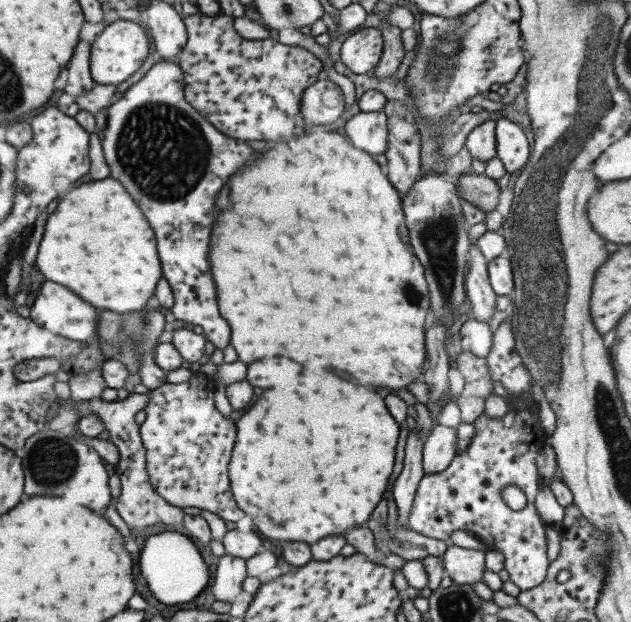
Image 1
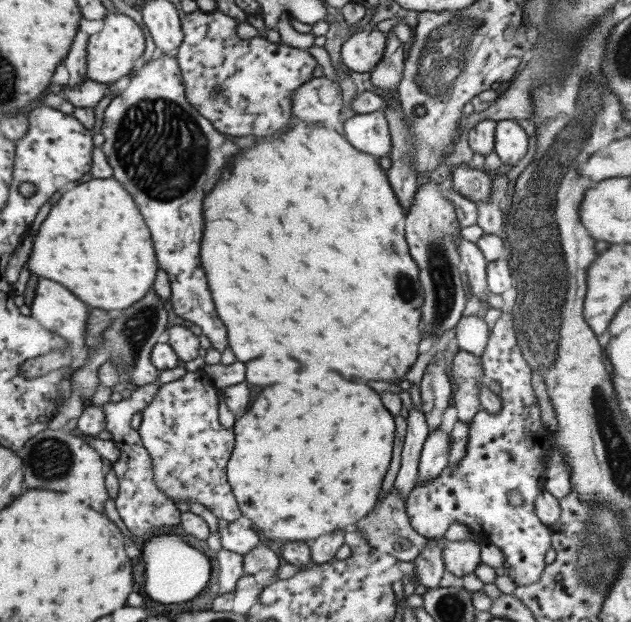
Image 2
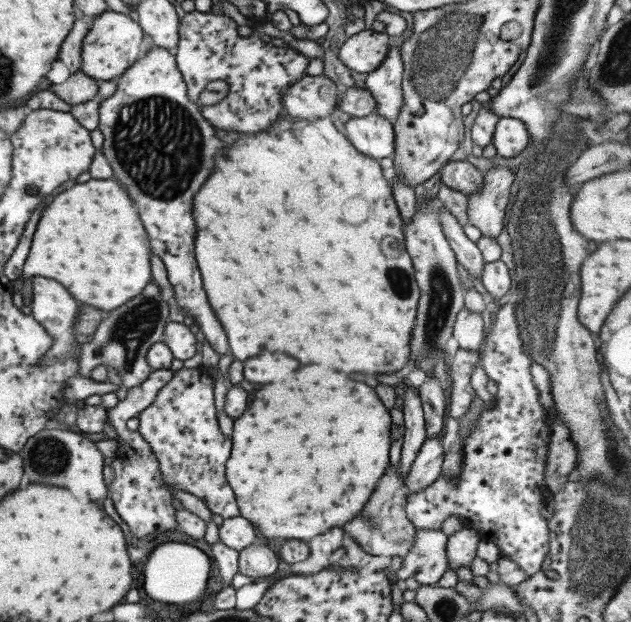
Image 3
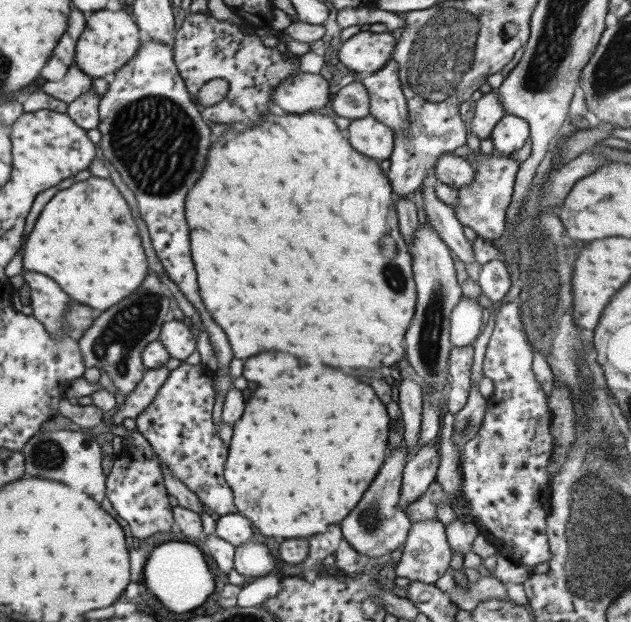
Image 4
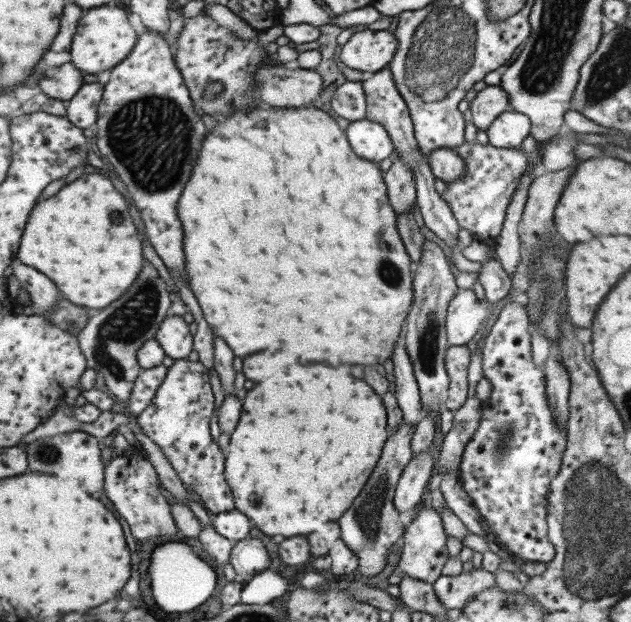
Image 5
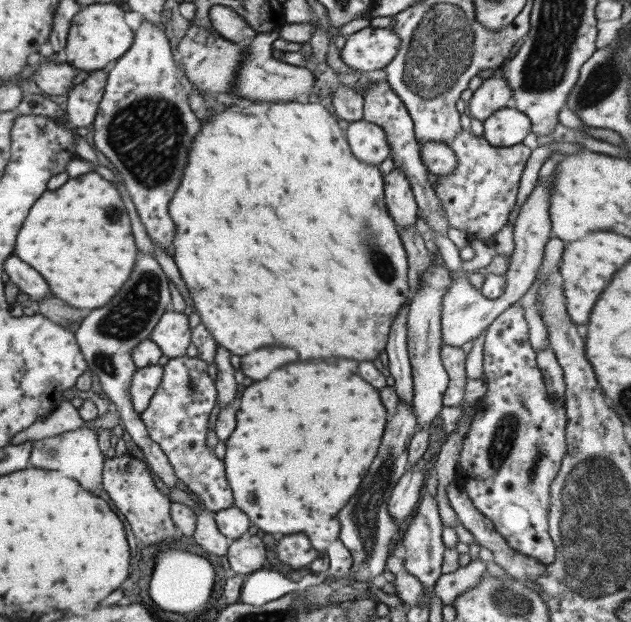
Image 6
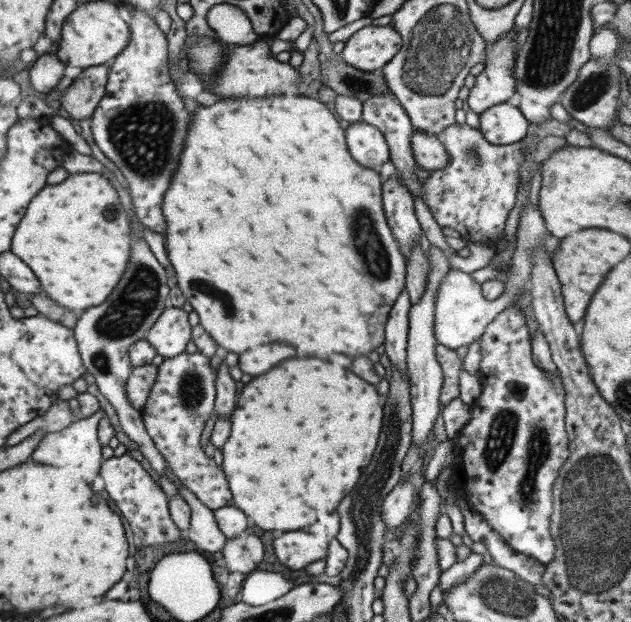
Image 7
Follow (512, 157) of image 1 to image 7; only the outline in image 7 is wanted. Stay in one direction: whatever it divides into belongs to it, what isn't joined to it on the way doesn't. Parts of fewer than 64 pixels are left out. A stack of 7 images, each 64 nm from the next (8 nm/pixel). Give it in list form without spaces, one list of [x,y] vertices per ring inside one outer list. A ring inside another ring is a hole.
[[[499,103],[479,115],[478,131],[491,145],[514,144],[525,137],[527,122],[517,107]]]

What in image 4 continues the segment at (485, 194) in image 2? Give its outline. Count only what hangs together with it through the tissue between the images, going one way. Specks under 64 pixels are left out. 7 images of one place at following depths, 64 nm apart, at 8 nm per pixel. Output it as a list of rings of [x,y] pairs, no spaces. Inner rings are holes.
[[[451,153],[437,159],[433,173],[438,184],[442,183],[453,189],[473,183],[475,174],[465,158],[459,158]]]

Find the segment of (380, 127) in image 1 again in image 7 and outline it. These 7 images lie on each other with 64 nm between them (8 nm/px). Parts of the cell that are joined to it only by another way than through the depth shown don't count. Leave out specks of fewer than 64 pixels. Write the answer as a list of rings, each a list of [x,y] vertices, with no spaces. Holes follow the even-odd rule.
[[[351,123],[344,131],[344,138],[349,155],[361,166],[378,170],[389,158],[381,132],[369,124]]]

